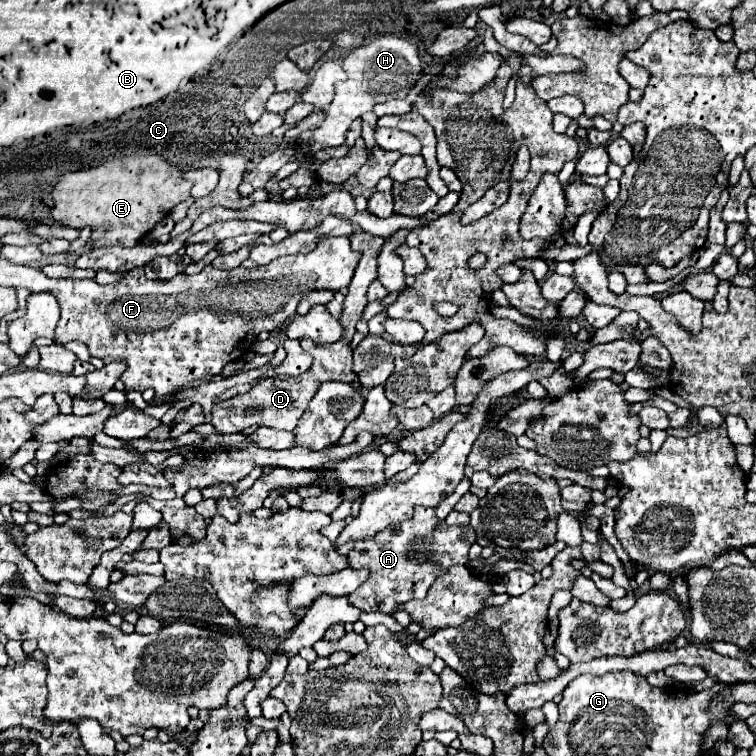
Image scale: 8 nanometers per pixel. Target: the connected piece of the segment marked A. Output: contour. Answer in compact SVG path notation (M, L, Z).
M416 507L414 517L396 523L372 539L358 541L348 555L348 567L368 569L370 577L348 595L348 603L360 611L396 613L400 605L422 599L432 583L444 575L452 565L468 563L468 549L476 541L476 535L468 527L450 527L440 521L430 507Z

